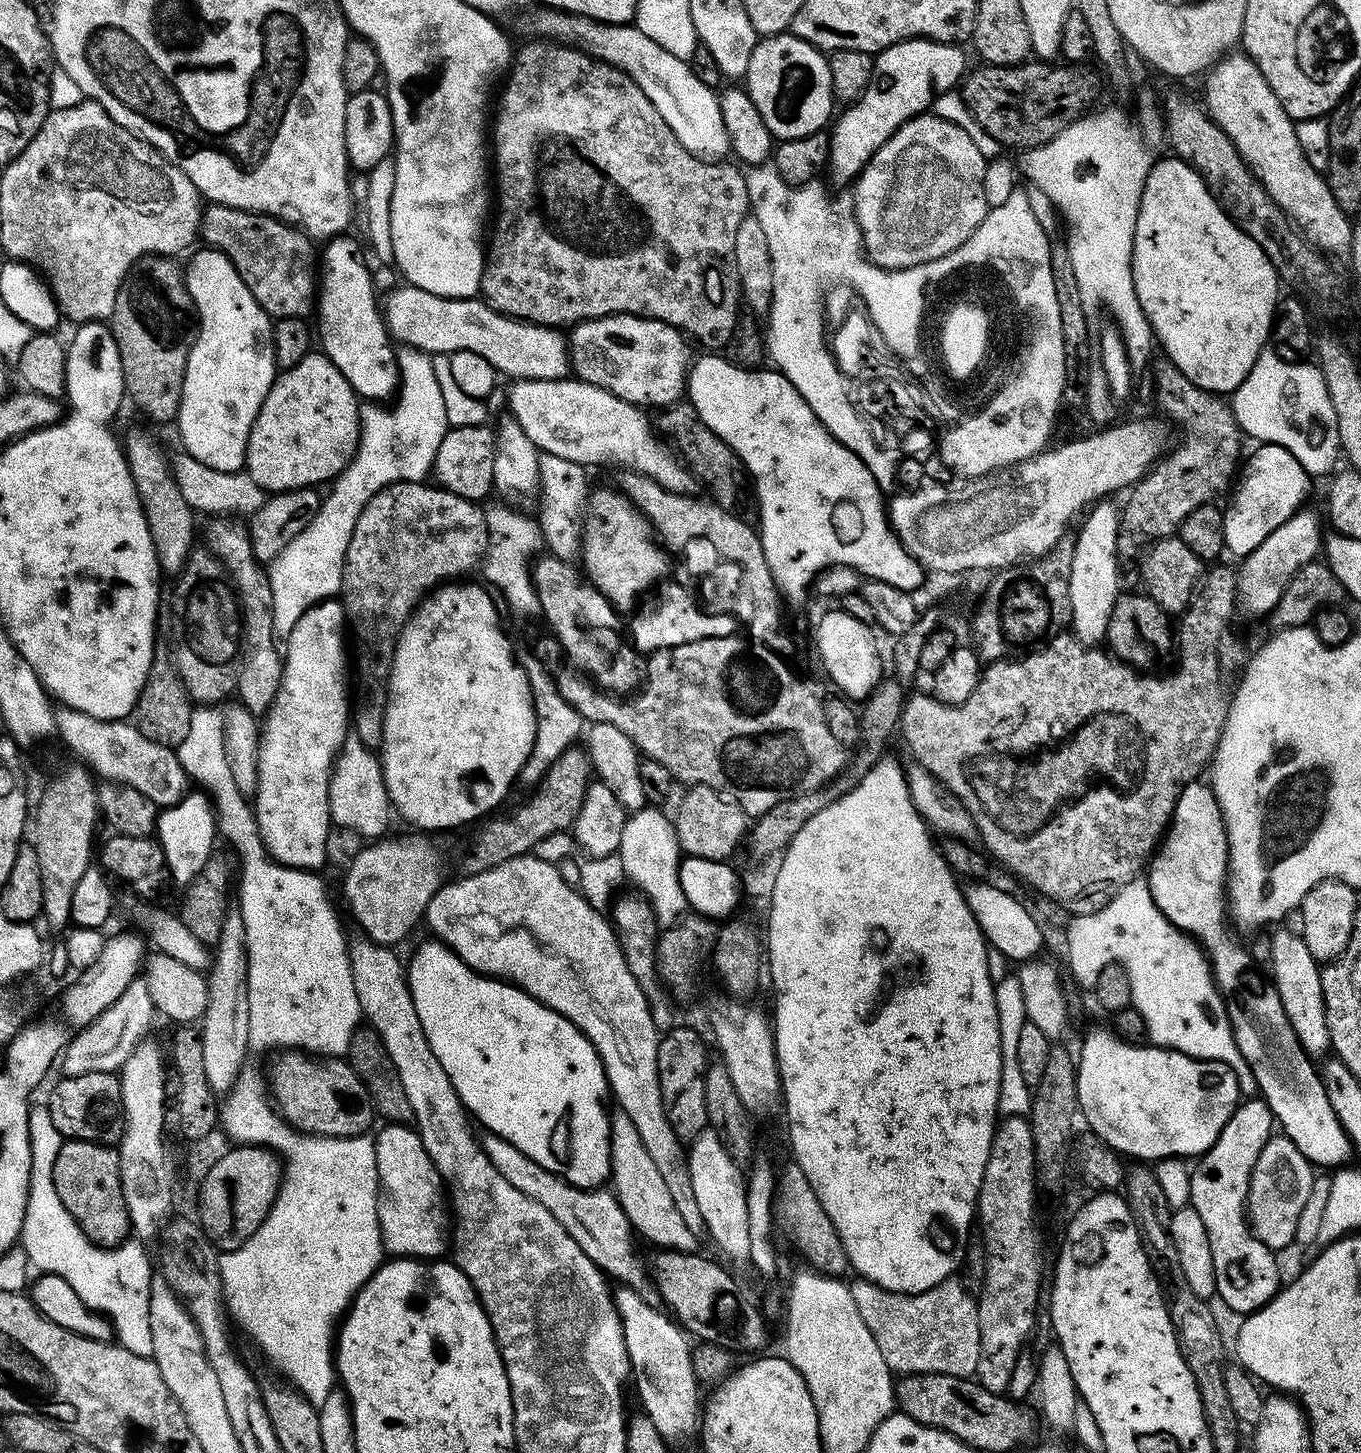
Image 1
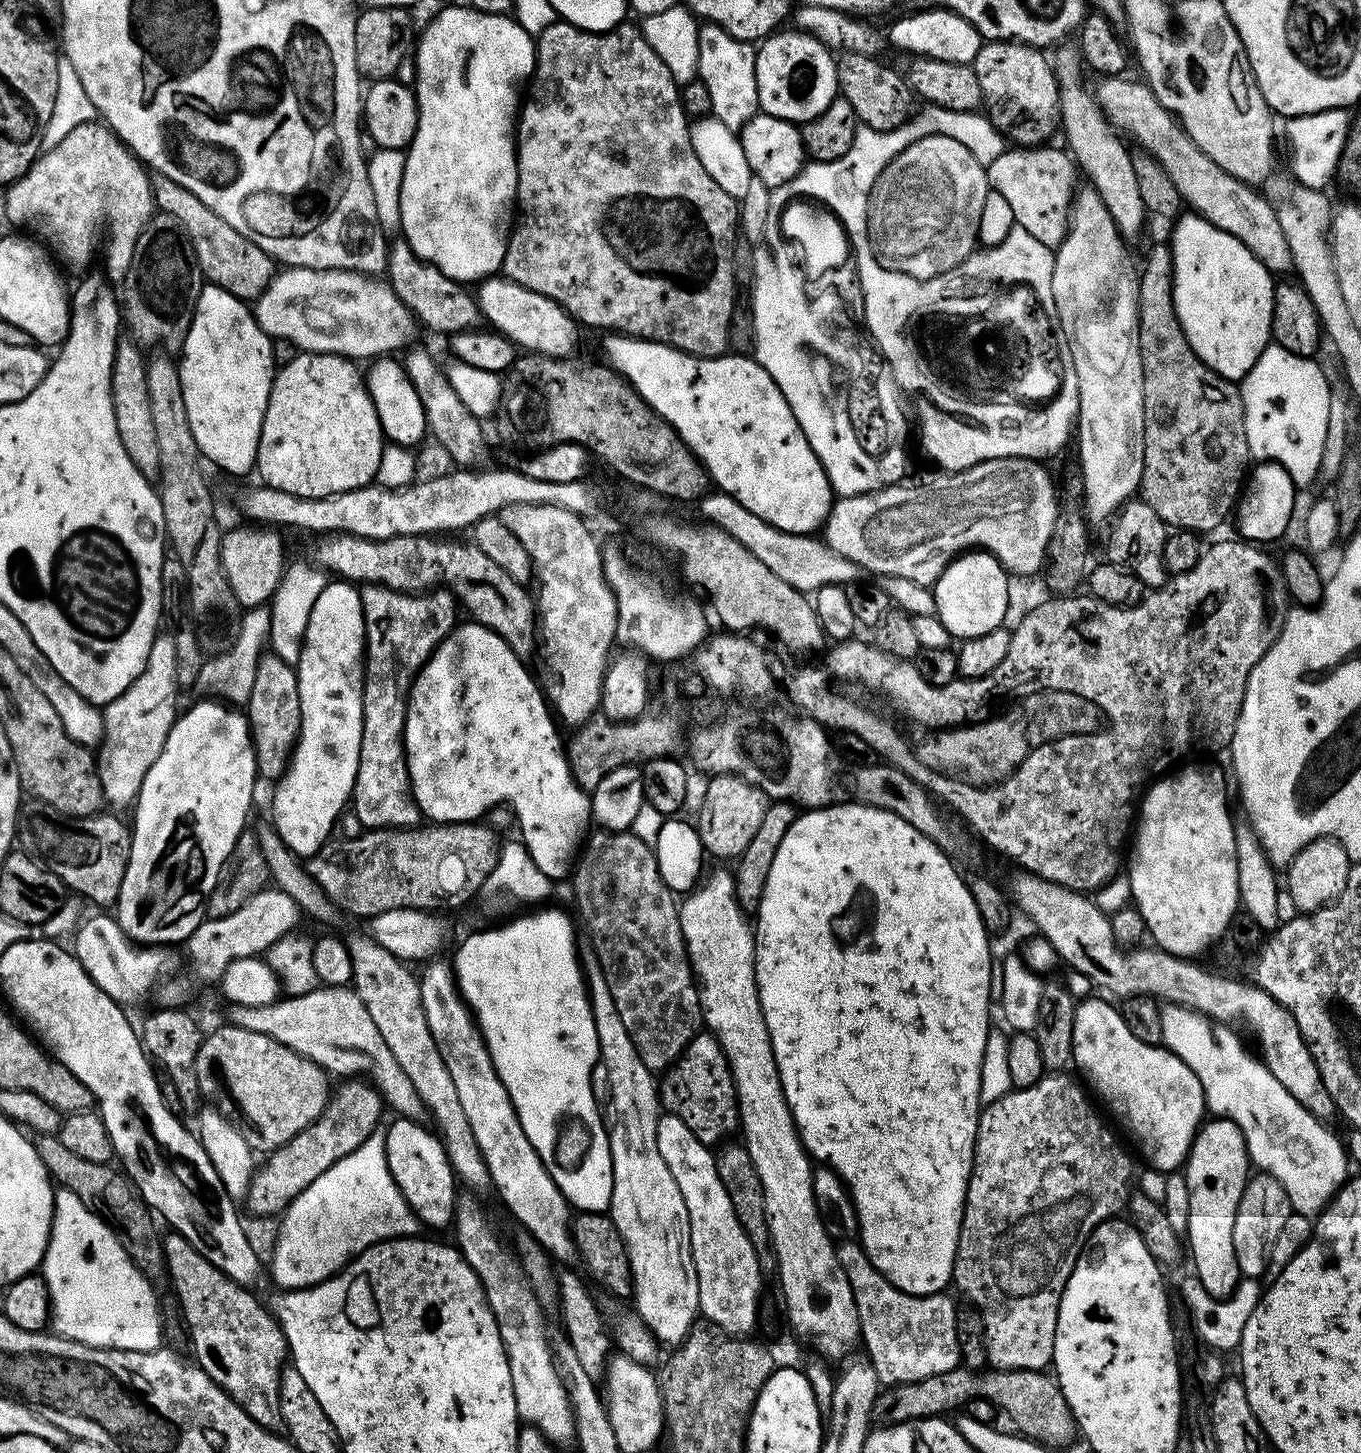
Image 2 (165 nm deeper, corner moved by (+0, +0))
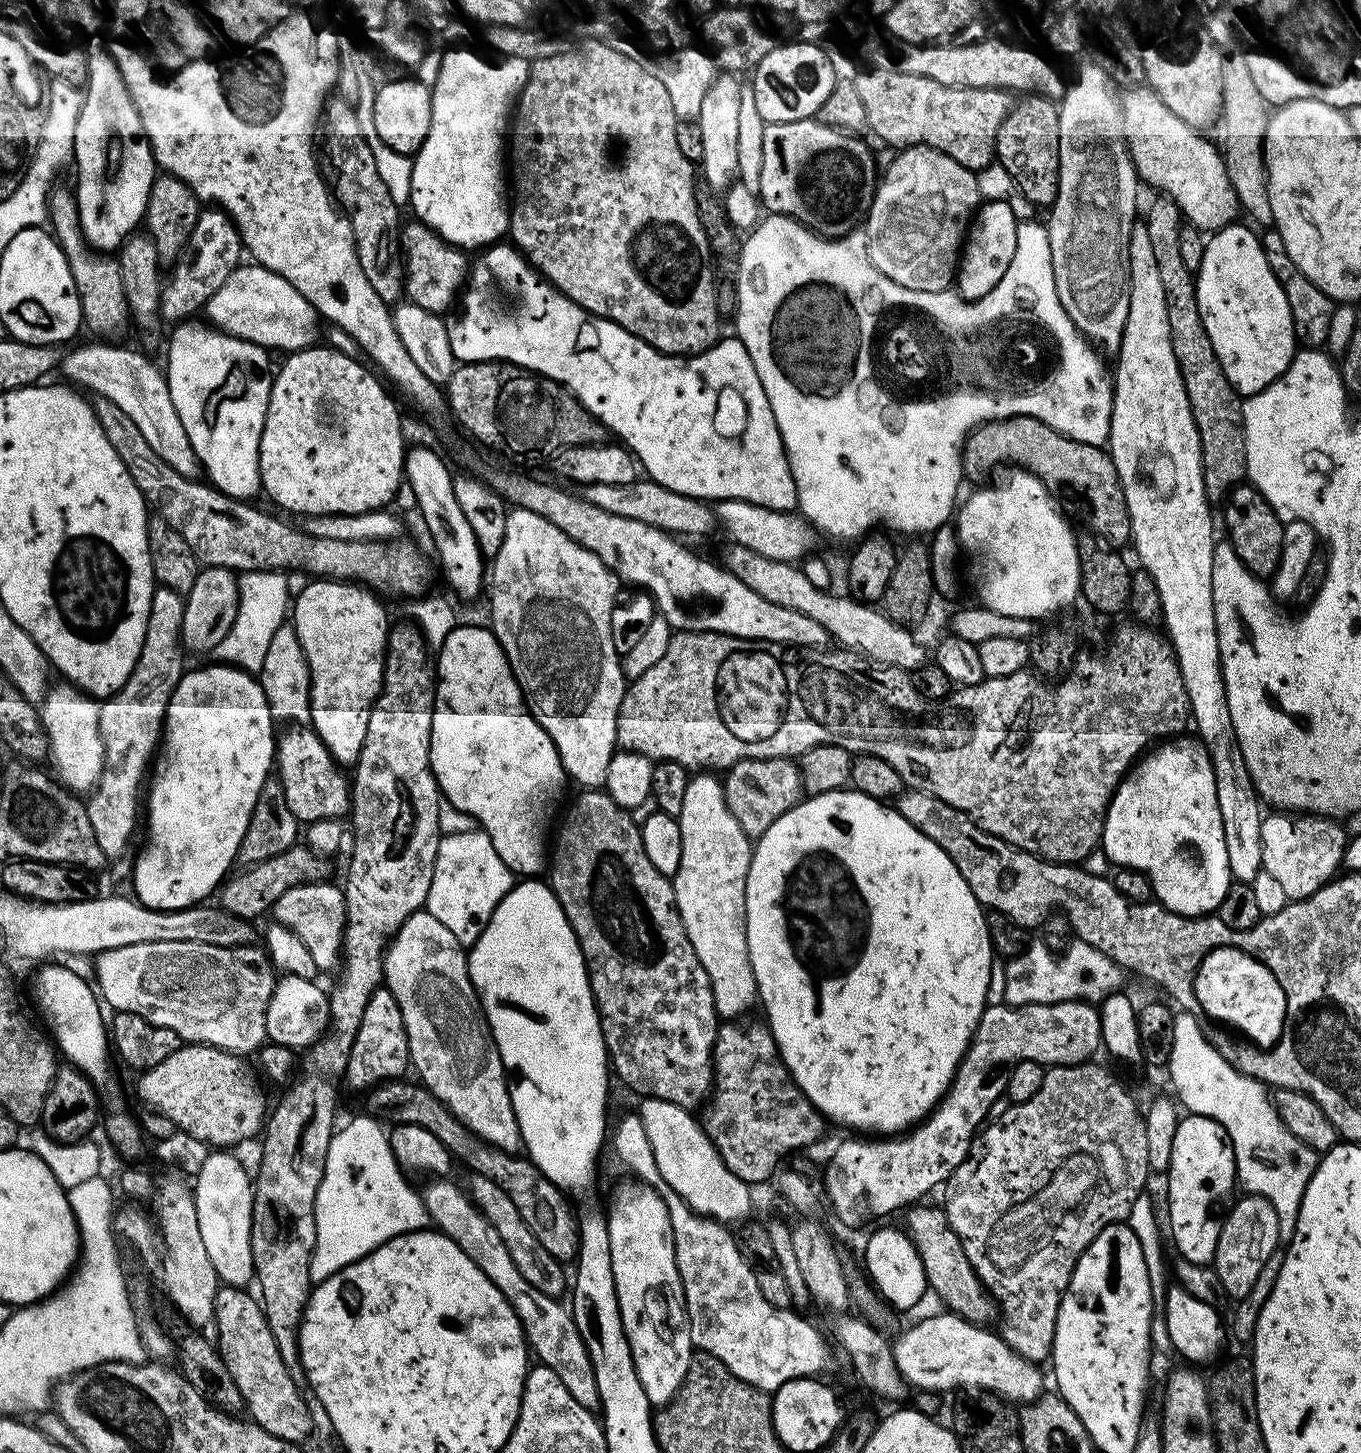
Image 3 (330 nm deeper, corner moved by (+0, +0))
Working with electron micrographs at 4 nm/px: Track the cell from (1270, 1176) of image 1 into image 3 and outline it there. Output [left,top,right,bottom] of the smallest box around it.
[1214,1194,1282,1302]

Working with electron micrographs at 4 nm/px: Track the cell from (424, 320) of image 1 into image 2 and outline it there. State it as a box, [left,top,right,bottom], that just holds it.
[254,266,418,362]

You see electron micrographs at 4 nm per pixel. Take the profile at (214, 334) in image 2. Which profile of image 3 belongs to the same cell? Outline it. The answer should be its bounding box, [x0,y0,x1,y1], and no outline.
[166,322,273,501]

